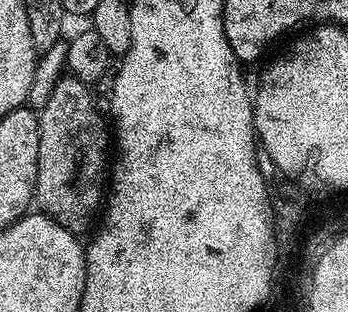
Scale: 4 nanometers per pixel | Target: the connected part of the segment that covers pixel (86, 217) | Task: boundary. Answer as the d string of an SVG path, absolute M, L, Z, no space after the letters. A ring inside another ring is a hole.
M61 76L58 84L54 84L54 92L50 92L50 100L46 100L46 104L38 111L40 139L34 202L39 213L47 214L59 226L77 236L83 235L83 230L93 229L92 221L95 218L97 221L101 213L102 203L106 198L106 179L110 174L110 161L108 162L110 126L109 123L108 126L104 123L105 115L96 107L96 98L88 90L91 90L89 83L71 76Z

